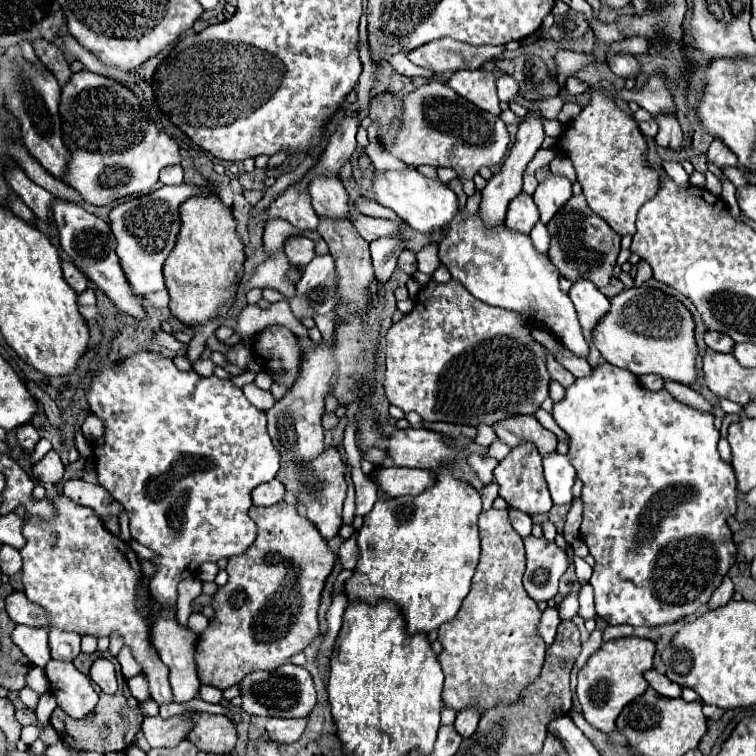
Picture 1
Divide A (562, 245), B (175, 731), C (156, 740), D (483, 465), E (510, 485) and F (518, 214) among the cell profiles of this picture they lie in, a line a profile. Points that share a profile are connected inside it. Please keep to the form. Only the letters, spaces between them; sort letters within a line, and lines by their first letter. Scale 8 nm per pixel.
A
B C
D
E
F

